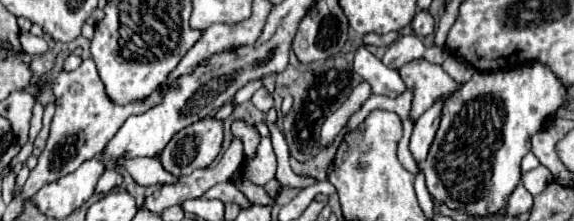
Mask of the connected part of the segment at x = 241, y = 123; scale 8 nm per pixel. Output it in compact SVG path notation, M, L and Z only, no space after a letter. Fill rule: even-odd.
M237 119L231 123L231 139L239 139L243 143L243 163L245 163L247 159L255 157L261 135L253 123L247 123L245 119Z

